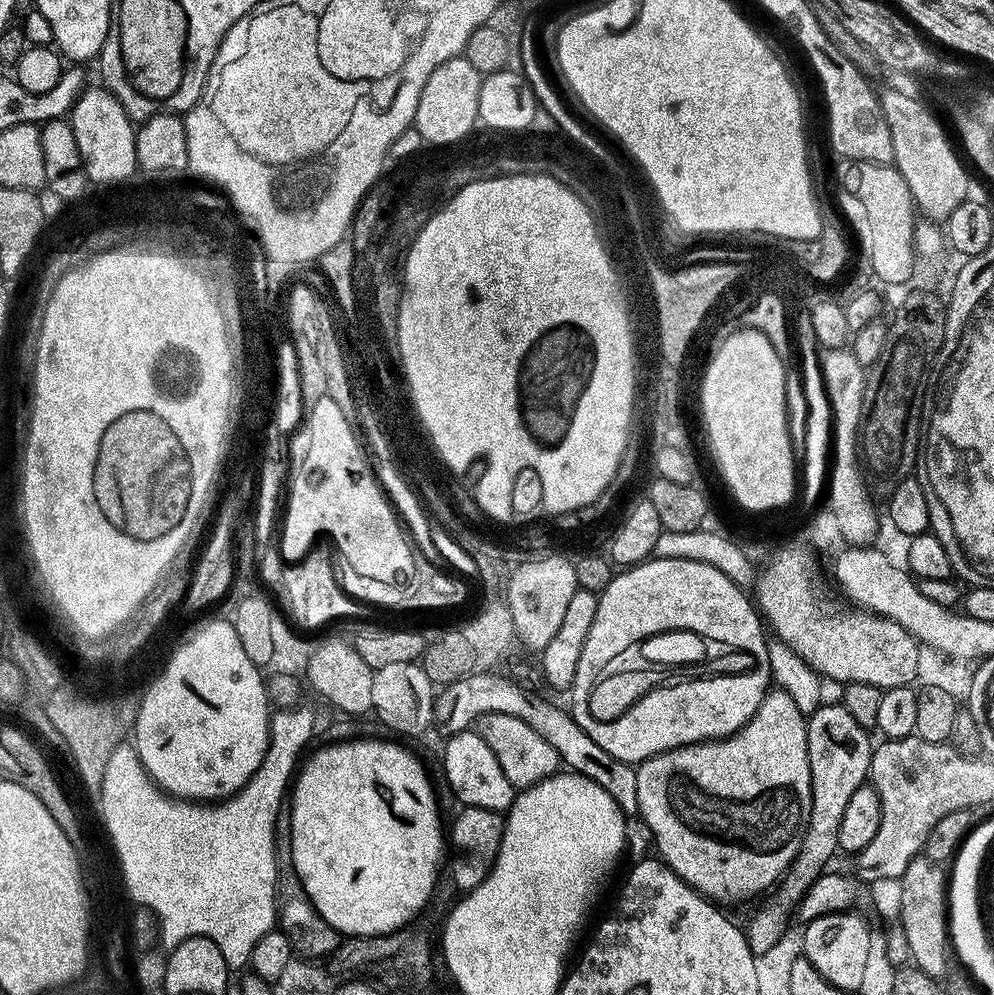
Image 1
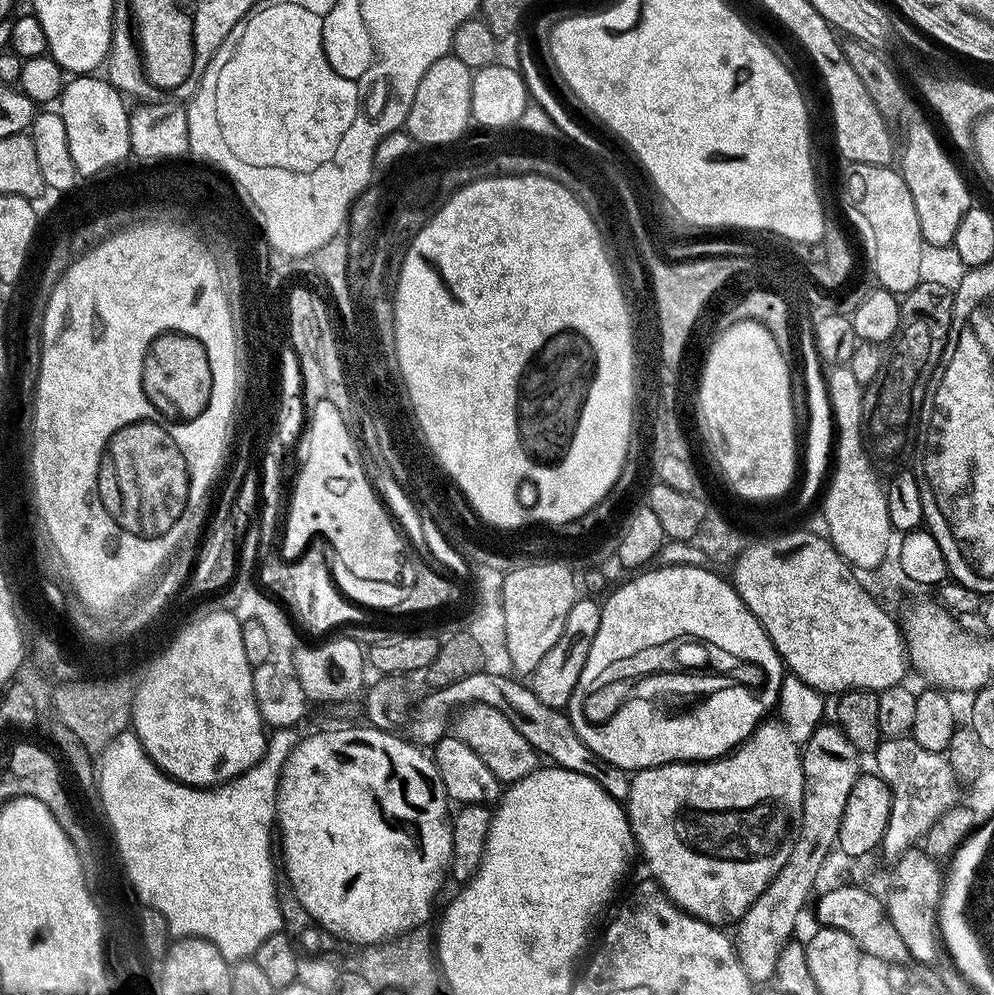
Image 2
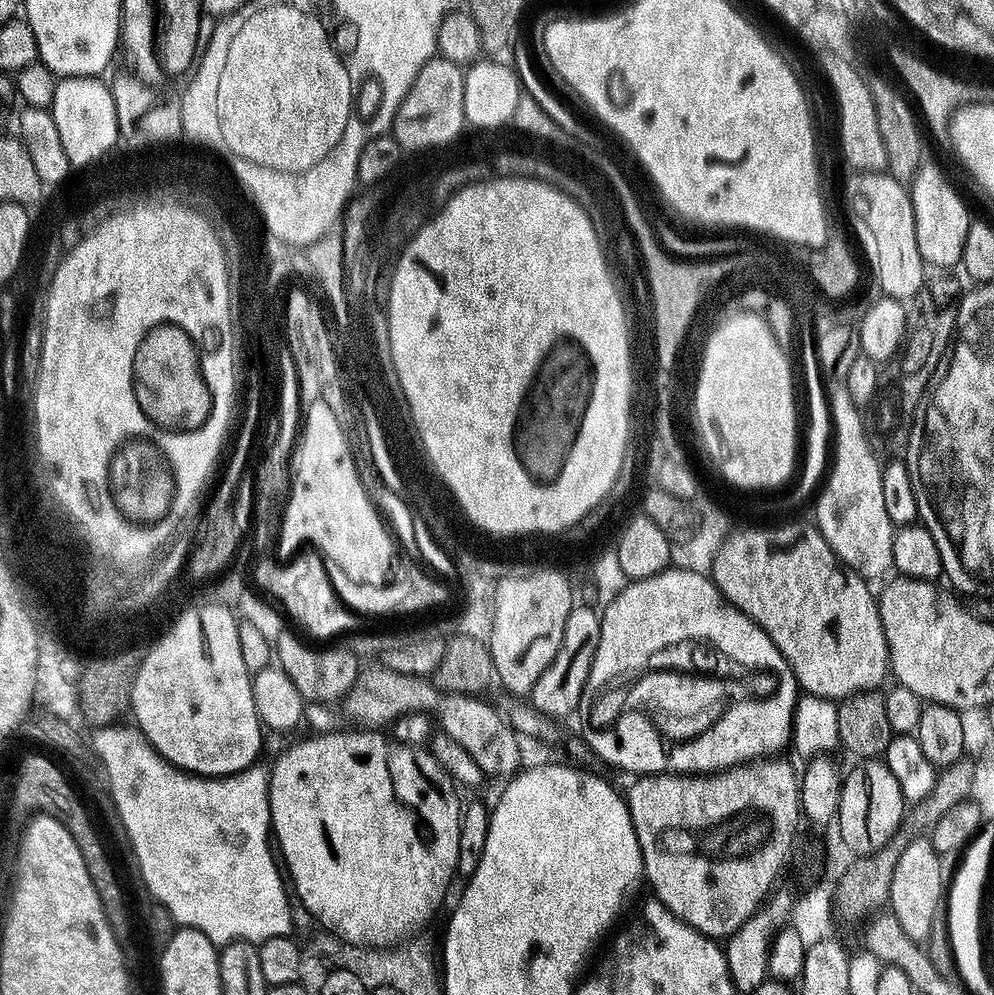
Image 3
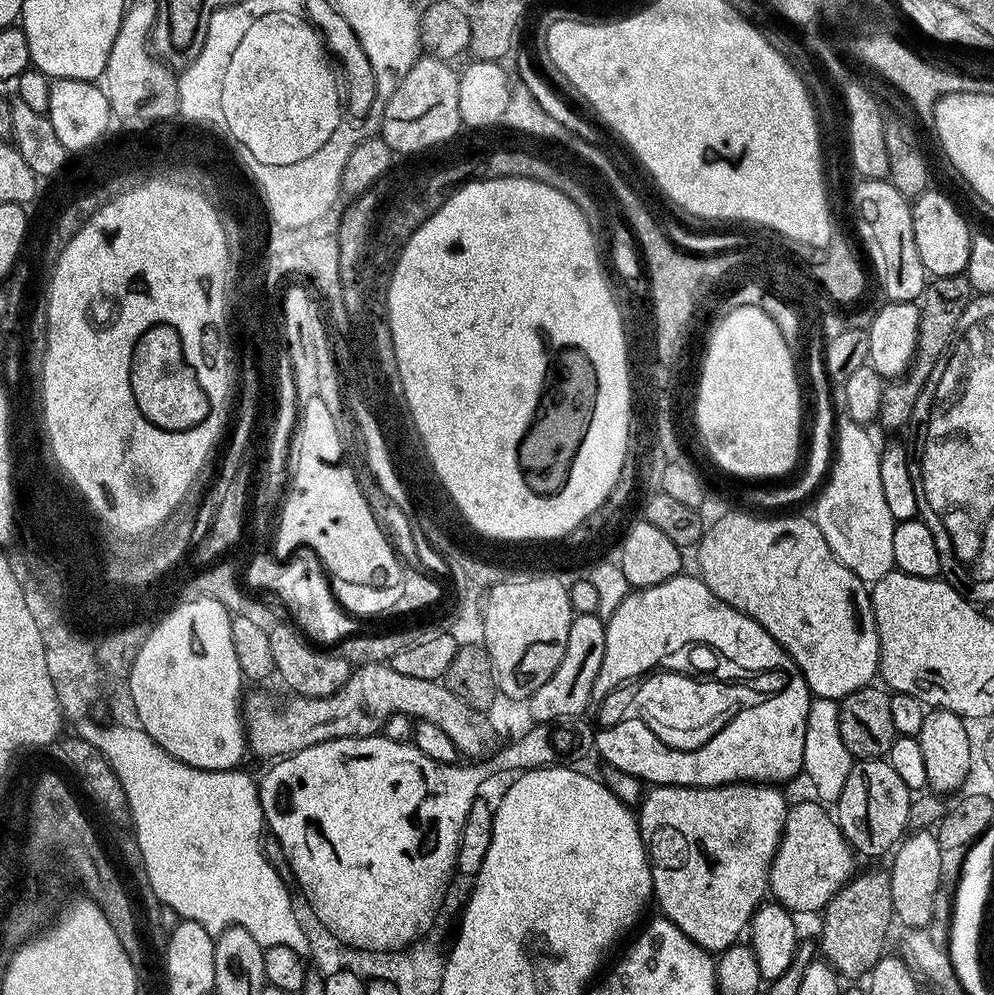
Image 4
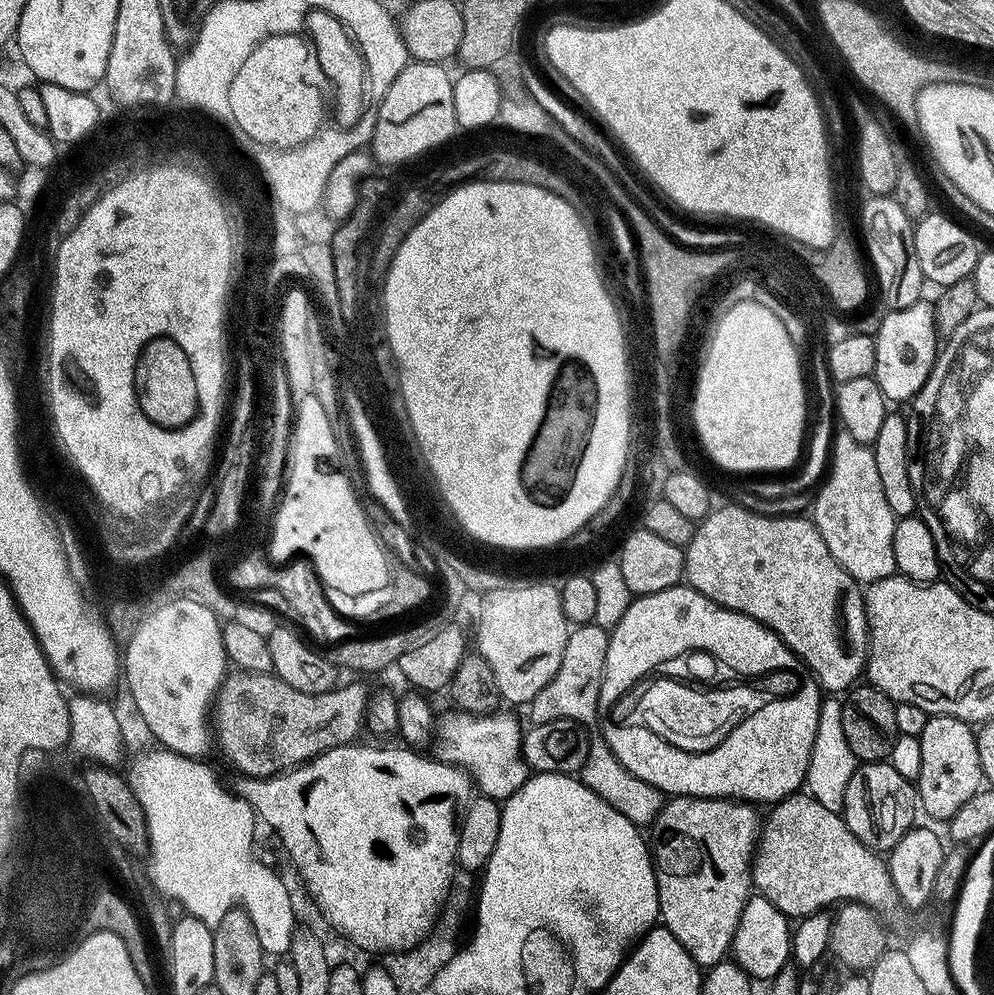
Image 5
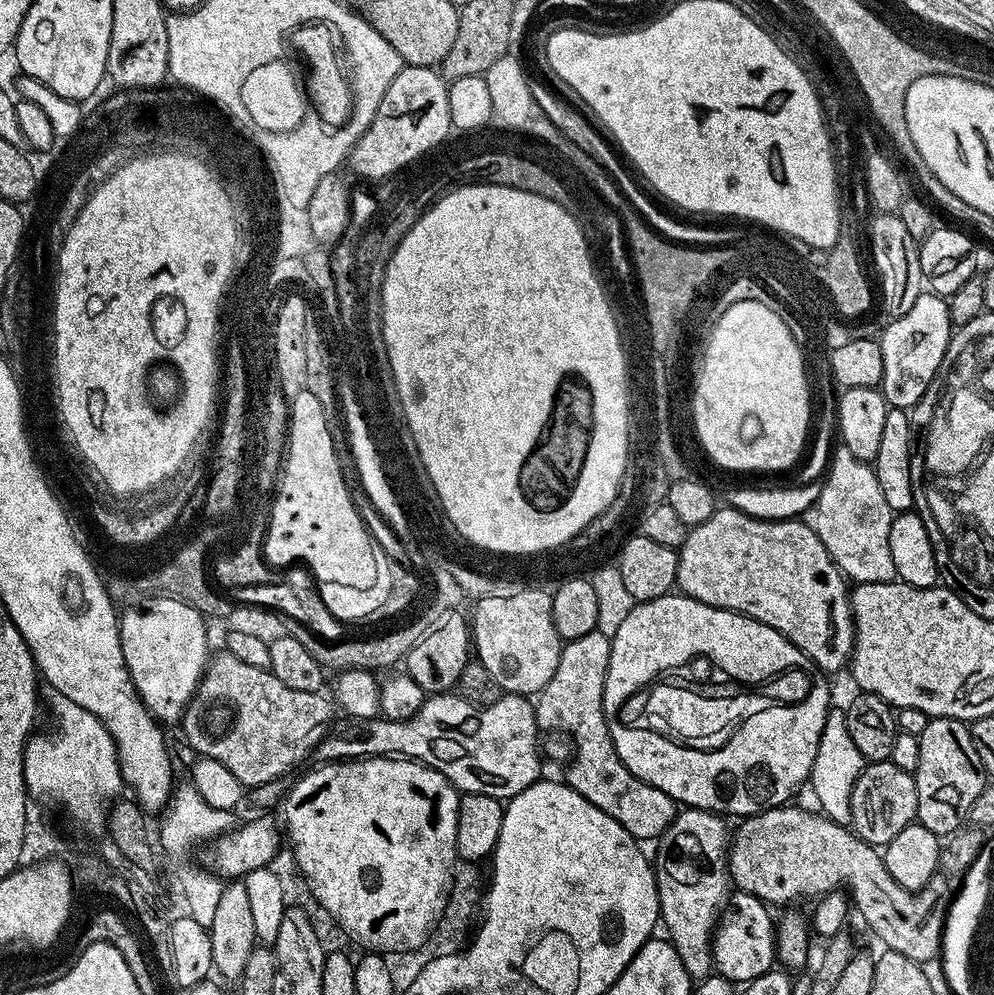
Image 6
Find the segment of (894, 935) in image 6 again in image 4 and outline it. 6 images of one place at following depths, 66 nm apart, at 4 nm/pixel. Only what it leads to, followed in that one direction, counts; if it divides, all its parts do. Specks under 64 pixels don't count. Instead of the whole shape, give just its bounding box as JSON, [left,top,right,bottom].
[766,798,855,913]

